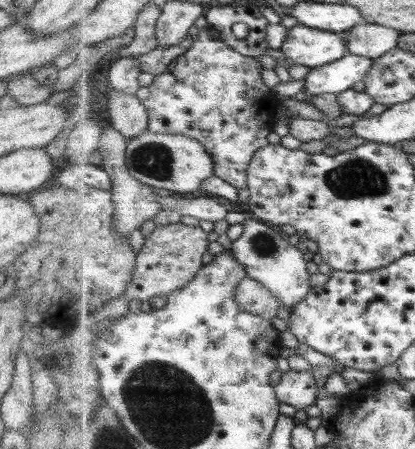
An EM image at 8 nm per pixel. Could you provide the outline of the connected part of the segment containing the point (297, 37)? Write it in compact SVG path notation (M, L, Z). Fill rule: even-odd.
M297 24L287 31L280 47L293 63L317 68L336 62L348 53L345 34Z

